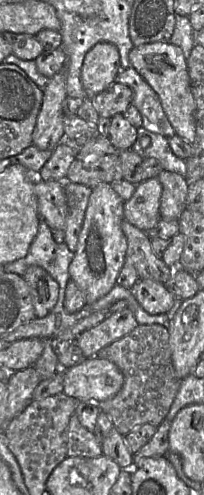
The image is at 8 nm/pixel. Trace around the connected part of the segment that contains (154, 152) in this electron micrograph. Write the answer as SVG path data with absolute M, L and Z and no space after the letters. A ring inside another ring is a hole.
M141 126L137 128L137 139L131 150L143 159L156 158L163 170L178 173L185 177L187 173L186 161L174 155L168 139L160 134L150 132ZM143 136L149 136L151 138L151 144L146 149L141 147L141 139Z

